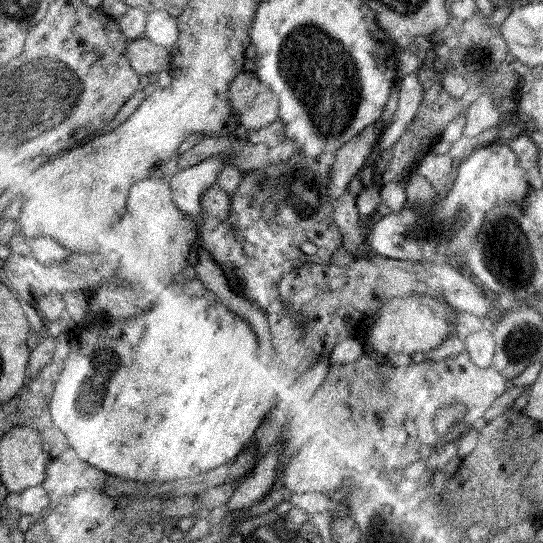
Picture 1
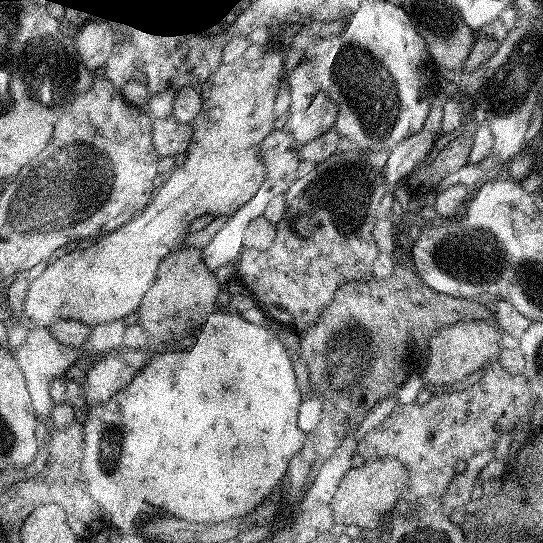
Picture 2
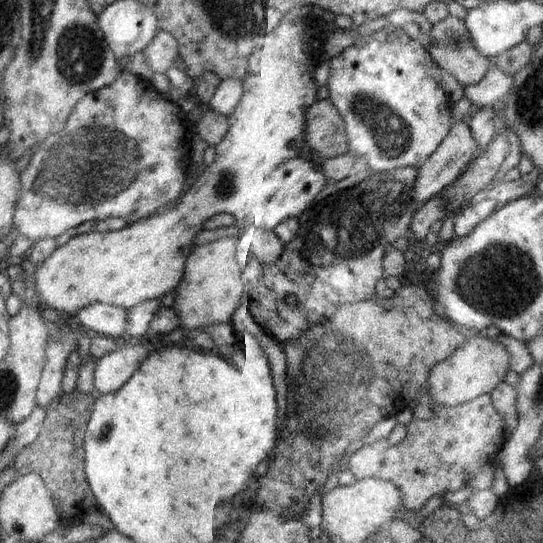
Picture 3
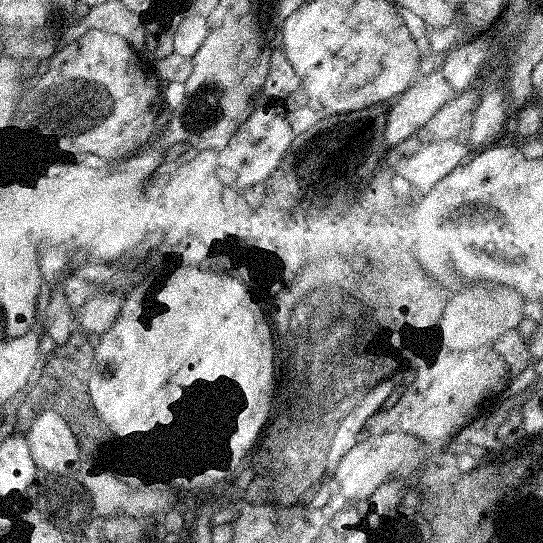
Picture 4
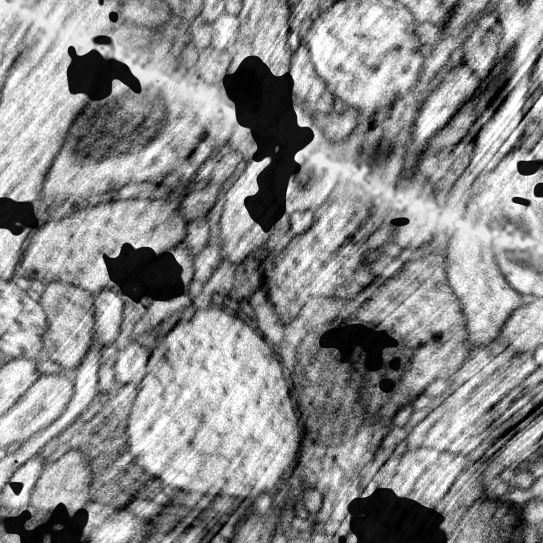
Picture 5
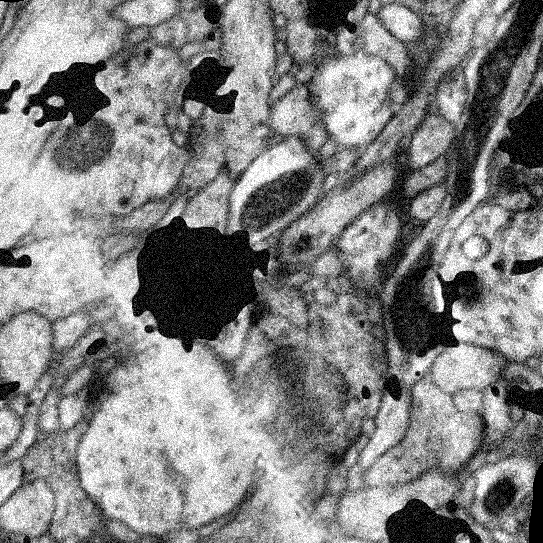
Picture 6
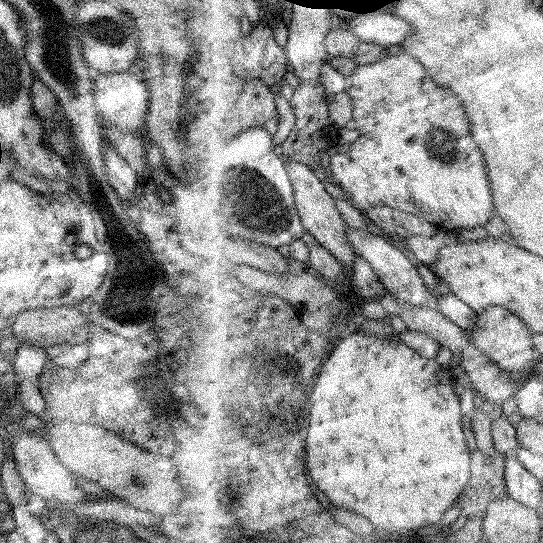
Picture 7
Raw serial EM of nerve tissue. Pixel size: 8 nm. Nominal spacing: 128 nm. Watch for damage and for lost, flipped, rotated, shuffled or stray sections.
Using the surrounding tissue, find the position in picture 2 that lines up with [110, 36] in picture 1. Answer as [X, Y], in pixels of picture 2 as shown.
[130, 122]

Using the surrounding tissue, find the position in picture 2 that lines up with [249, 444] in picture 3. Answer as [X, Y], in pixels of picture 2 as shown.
[274, 439]

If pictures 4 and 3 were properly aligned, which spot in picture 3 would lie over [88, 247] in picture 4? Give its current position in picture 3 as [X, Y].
[101, 325]

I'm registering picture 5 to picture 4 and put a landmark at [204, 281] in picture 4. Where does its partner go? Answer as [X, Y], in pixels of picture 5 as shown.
[214, 324]

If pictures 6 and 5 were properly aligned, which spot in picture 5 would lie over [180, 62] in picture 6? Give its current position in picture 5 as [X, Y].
[213, 29]

